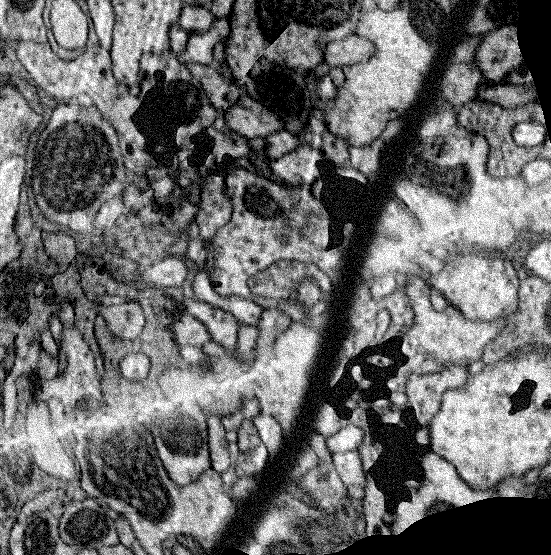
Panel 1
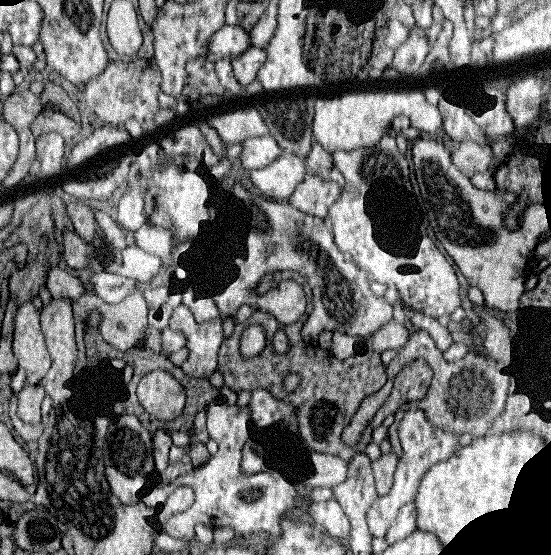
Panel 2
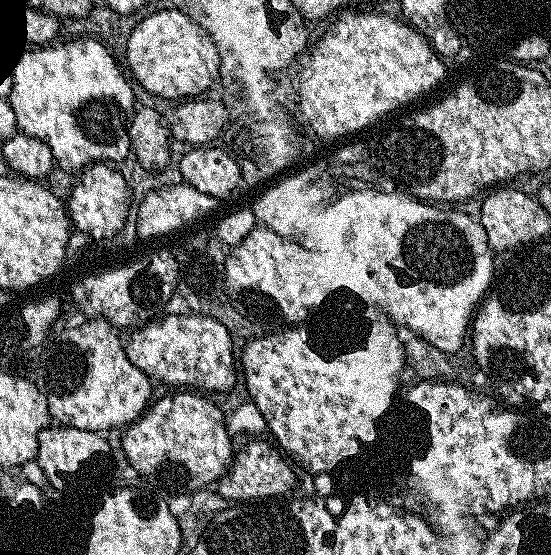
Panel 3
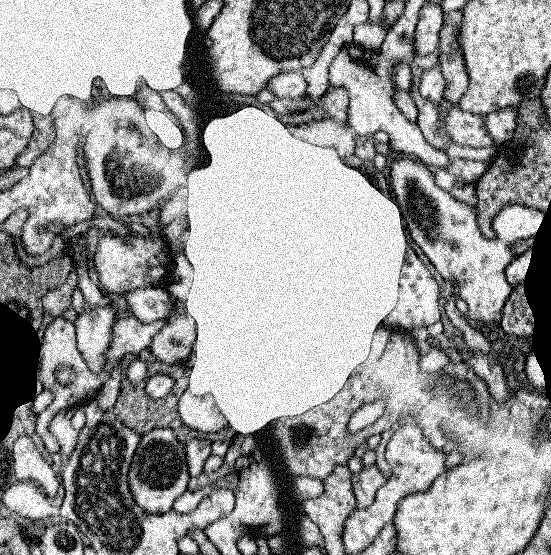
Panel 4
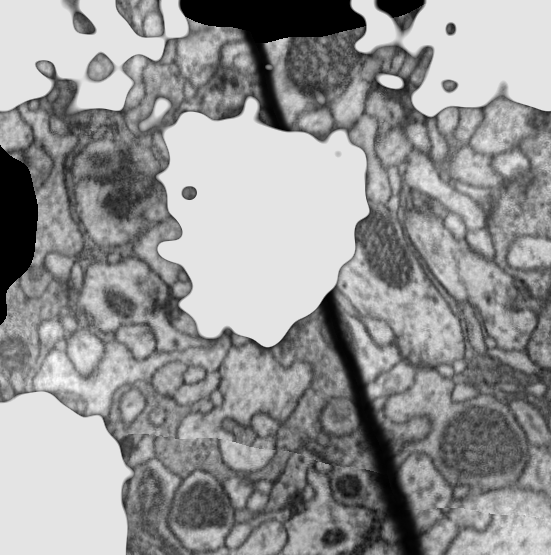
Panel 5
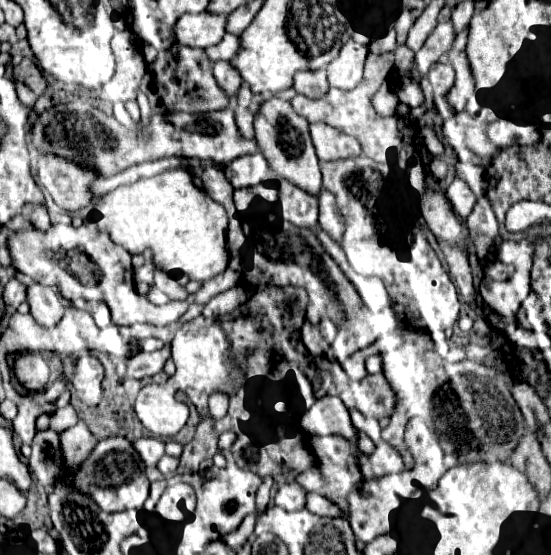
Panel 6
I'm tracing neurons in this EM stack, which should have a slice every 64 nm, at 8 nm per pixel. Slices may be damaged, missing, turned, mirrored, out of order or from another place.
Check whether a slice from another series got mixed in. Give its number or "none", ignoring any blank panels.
3

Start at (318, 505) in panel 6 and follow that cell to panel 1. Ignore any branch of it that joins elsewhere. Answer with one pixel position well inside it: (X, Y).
(349, 465)

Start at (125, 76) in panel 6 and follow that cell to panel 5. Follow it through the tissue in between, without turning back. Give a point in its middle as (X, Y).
(165, 86)

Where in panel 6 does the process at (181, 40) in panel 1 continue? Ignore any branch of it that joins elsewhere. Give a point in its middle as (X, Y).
(229, 81)

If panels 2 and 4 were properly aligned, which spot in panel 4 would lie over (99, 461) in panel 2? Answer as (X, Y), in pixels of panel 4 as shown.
(131, 473)

